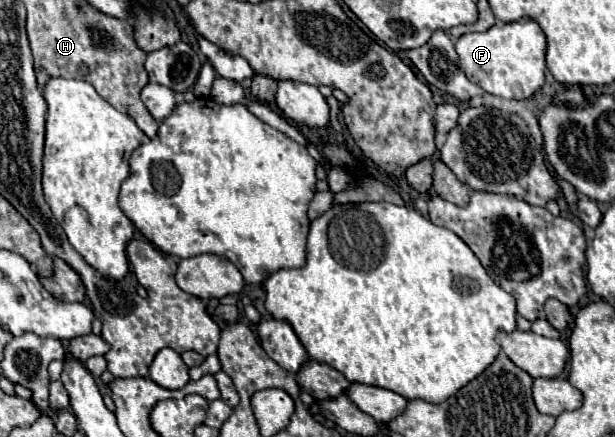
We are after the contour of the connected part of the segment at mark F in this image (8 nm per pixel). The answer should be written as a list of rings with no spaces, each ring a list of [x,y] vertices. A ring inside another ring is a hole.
[[[520,19],[512,23],[496,23],[482,33],[464,33],[456,41],[456,53],[466,77],[490,95],[530,99],[544,85],[546,37],[534,21]]]

